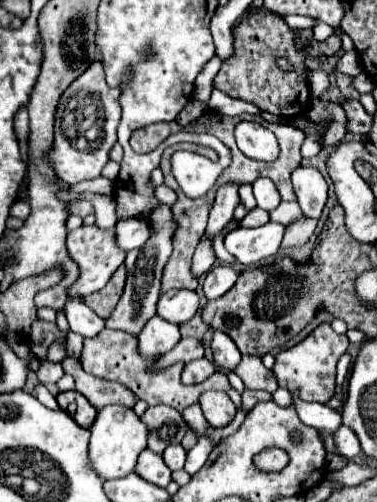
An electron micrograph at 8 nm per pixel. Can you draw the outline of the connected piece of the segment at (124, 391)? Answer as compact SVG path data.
M67 356L61 366L63 366L65 374L71 374L75 378L75 390L81 392L97 410L107 404L123 404L127 408L135 406L137 398L129 388L125 388L119 382L109 382L109 380L83 372L77 358Z

